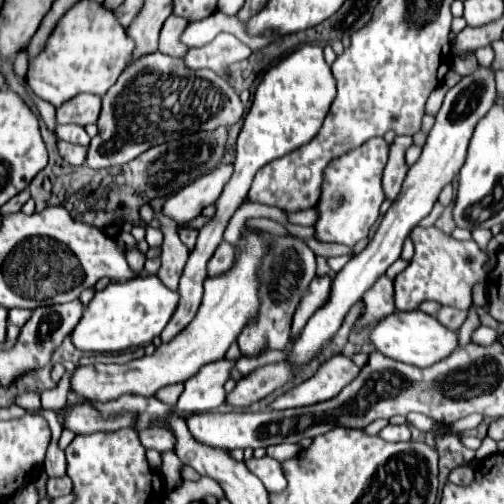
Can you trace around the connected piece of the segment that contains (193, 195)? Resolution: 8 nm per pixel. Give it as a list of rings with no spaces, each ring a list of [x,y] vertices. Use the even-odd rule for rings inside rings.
[[[232,164],[218,166],[214,172],[198,178],[196,182],[188,184],[186,188],[182,188],[174,196],[170,196],[166,200],[162,212],[166,216],[174,218],[178,224],[190,222],[192,218],[196,218],[202,212],[202,208],[206,208],[208,204],[218,200],[218,196],[222,194],[222,188],[228,184],[232,172],[234,172]]]

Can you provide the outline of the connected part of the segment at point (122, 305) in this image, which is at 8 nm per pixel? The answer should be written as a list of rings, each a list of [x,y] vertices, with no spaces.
[[[136,276],[134,280],[128,280],[128,282],[110,282],[104,290],[96,292],[96,296],[84,308],[82,320],[76,324],[70,338],[72,338],[72,344],[78,350],[102,352],[102,354],[104,352],[120,352],[120,350],[144,346],[144,344],[150,344],[154,340],[154,336],[160,336],[160,332],[164,330],[164,326],[172,318],[176,306],[178,306],[178,292],[168,290],[160,282],[158,276]]]

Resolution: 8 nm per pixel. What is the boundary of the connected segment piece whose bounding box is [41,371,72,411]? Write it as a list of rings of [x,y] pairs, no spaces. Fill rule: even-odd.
[[[66,371],[56,387],[41,394],[41,405],[46,410],[57,410],[66,404],[71,372]]]

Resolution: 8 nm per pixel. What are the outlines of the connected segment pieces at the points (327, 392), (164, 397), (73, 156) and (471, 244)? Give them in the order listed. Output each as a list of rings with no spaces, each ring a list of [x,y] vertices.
[[[332,356],[318,368],[318,372],[312,378],[278,396],[274,402],[268,404],[268,408],[286,410],[326,402],[334,398],[346,384],[350,384],[358,376],[358,372],[360,368],[348,356]]]
[[[170,384],[166,388],[162,388],[162,392],[156,394],[156,398],[164,404],[176,404],[178,402],[178,396],[182,394],[184,390],[184,384]]]
[[[58,140],[58,150],[60,150],[62,158],[64,158],[66,162],[70,162],[72,166],[82,166],[82,164],[86,162],[86,152],[88,152],[86,146],[66,144],[64,140]]]
[[[432,226],[414,228],[410,236],[416,252],[410,266],[394,278],[396,310],[414,310],[418,308],[418,300],[436,300],[444,306],[468,310],[472,304],[472,286],[486,276],[486,272],[482,270],[486,254],[474,240],[458,242]]]

